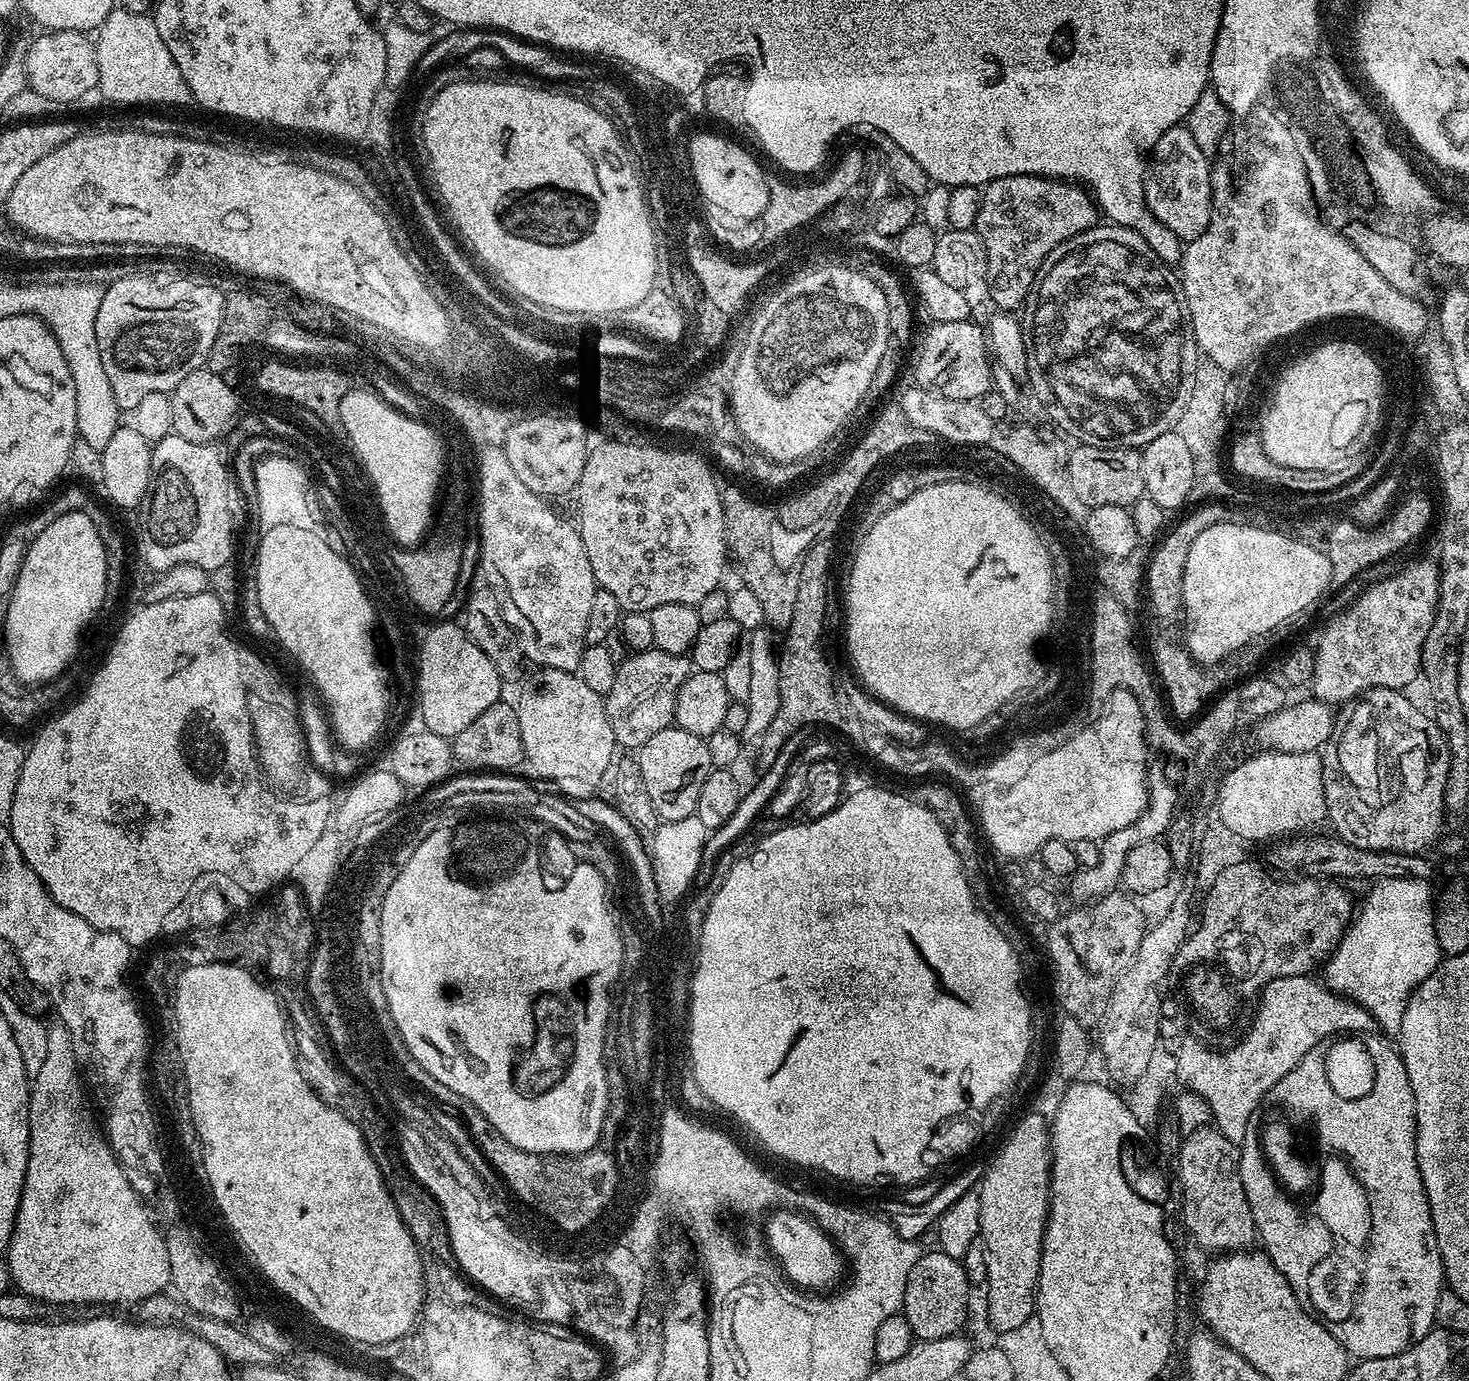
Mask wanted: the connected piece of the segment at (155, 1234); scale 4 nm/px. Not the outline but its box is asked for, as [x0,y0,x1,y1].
[6,1018,171,1305]

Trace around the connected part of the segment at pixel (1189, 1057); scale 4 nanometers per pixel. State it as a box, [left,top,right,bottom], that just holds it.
[1179,975,1377,1145]

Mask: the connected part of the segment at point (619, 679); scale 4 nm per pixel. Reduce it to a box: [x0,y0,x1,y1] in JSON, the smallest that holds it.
[604,647,693,750]

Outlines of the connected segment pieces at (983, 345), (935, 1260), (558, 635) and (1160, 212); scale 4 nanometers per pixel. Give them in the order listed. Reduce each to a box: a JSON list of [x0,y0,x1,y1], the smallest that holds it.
[[912,319,993,402],[902,1250,968,1340],[478,452,598,672],[1144,124,1212,242]]

